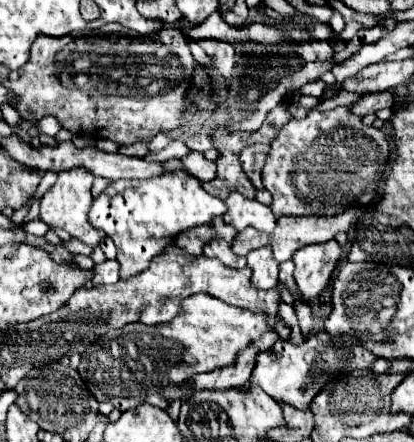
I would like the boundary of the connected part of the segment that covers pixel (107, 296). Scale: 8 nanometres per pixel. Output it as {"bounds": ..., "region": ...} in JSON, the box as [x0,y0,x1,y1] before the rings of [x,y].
{"bounds":[45,245,279,327],"region":[[[173,245],[173,247],[167,247],[167,253],[155,257],[149,269],[145,269],[137,277],[131,277],[125,281],[121,279],[115,285],[103,285],[103,287],[93,287],[93,289],[80,287],[59,311],[45,317],[45,321],[59,321],[67,315],[81,315],[81,317],[91,315],[91,317],[109,321],[111,327],[123,327],[127,323],[139,321],[145,311],[145,317],[149,313],[149,321],[155,319],[155,323],[165,323],[181,313],[181,303],[187,297],[201,293],[201,291],[229,305],[249,309],[253,313],[267,313],[271,319],[275,319],[279,293],[275,289],[259,291],[251,287],[249,277],[251,277],[249,269],[231,269],[231,267],[225,267],[217,259],[209,259],[205,255],[195,257],[195,255],[185,253],[177,245]]]}

